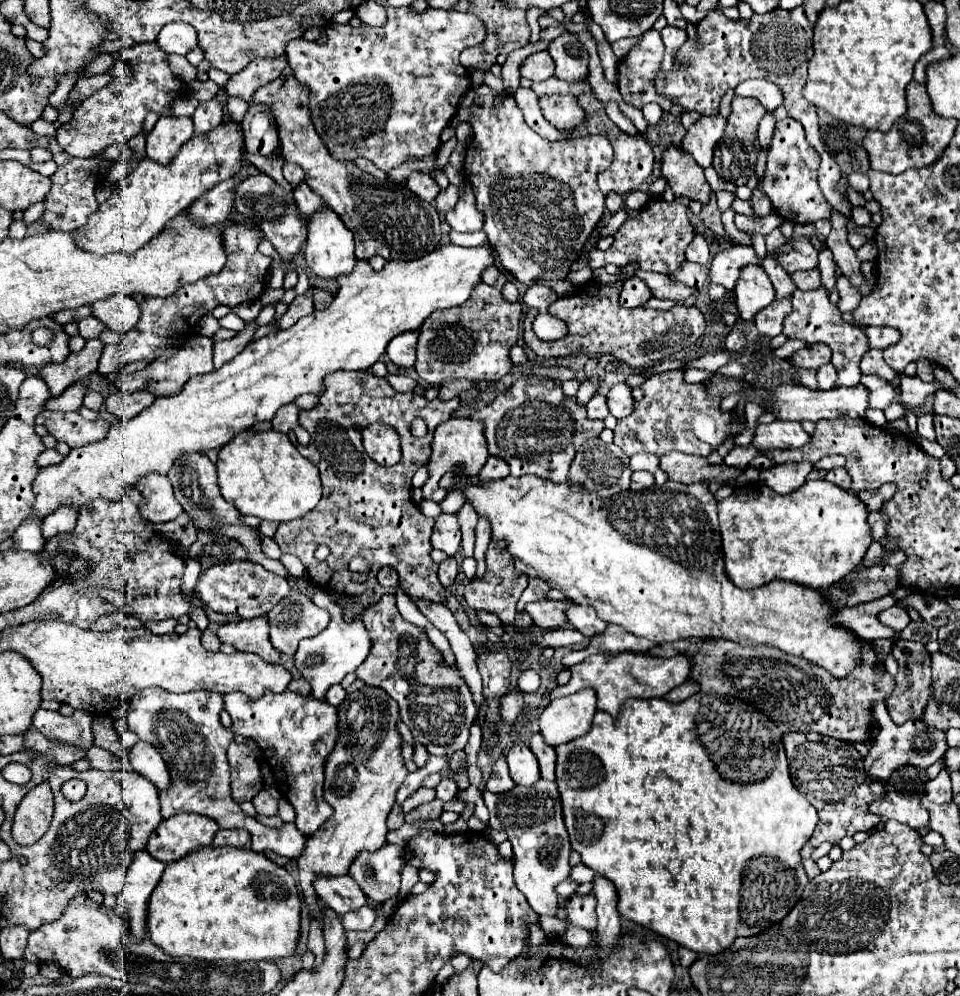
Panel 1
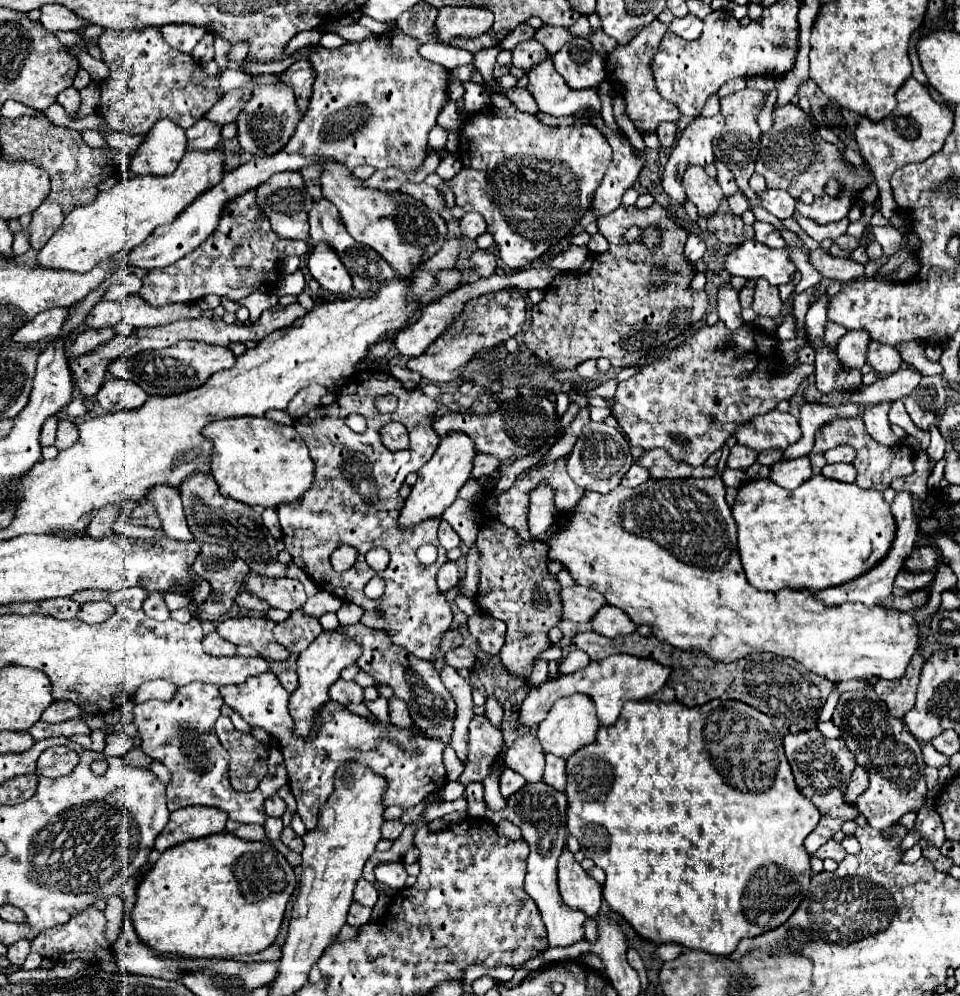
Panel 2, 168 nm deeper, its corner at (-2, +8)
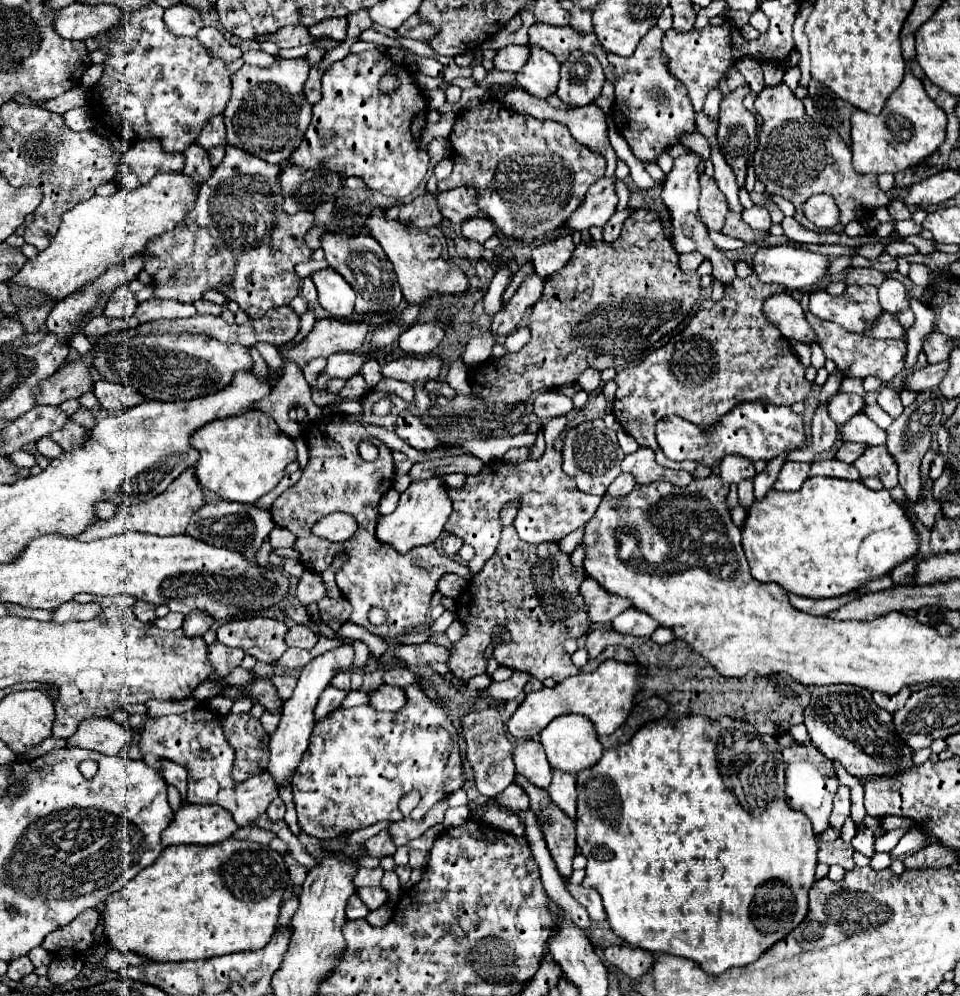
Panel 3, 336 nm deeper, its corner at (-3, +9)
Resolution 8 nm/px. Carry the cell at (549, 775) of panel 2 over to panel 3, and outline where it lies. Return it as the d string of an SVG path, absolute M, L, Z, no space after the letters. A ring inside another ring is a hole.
M553 768L553 780L547 788L549 798L555 806L559 806L567 816L575 818L575 806L577 806L577 792L575 792L575 776L571 772L561 772Z

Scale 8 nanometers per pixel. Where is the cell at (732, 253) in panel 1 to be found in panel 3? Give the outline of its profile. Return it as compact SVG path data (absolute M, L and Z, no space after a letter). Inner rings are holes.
M771 246L759 248L753 256L751 268L761 282L783 284L789 290L811 286L827 272L825 256L801 248Z

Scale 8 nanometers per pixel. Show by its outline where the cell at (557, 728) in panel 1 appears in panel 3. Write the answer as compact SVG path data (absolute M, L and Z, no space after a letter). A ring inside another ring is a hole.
M563 714L563 716L551 720L541 730L539 740L545 746L545 754L547 754L549 764L553 768L559 768L559 770L565 770L571 774L577 774L579 770L593 766L601 758L601 752L603 752L603 746L599 742L599 736L597 736L593 722L583 714Z

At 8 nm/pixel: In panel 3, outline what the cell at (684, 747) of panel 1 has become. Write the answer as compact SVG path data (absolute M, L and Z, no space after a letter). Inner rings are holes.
M689 714L689 716L681 718L679 722L671 722L667 718L653 720L653 722L645 724L645 726L641 726L627 744L621 744L621 746L615 746L615 748L605 748L601 760L595 766L585 768L585 770L581 770L577 774L577 846L581 848L583 856L587 858L587 876L585 876L583 884L585 886L595 886L599 890L599 894L603 898L605 912L607 912L607 920L611 924L611 930L619 938L623 938L625 942L629 942L635 948L643 948L643 950L649 950L649 952L665 952L665 954L675 954L675 956L691 958L705 972L711 972L711 974L721 974L721 972L725 972L725 970L729 970L733 966L747 966L747 964L755 962L763 950L771 948L775 942L779 942L783 936L787 936L805 918L805 914L807 914L807 892L809 892L811 884L815 882L815 866L817 866L817 840L815 840L811 822L809 822L809 818L803 812L793 810L785 802L785 766L783 766L783 760L781 760L781 748L777 744L777 738L771 736L771 734L759 734L755 730L755 726L749 720L745 720L743 716L739 716L739 730L743 730L743 734L747 734L747 730L751 730L751 746L747 746L747 758L735 758L735 754L731 754L731 750L723 750L723 746L727 746L727 742L719 742L719 734L723 734L723 722L711 722L711 718L703 718L703 716L697 716L697 714ZM757 888L759 888L759 914L753 914L751 912L751 902L755 900L755 890ZM755 918L783 918L783 922L755 922Z

